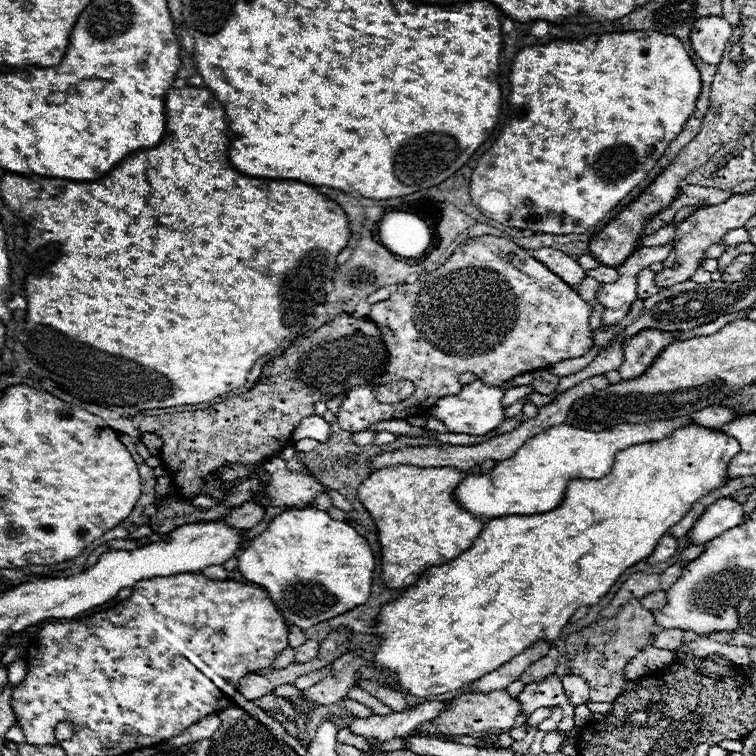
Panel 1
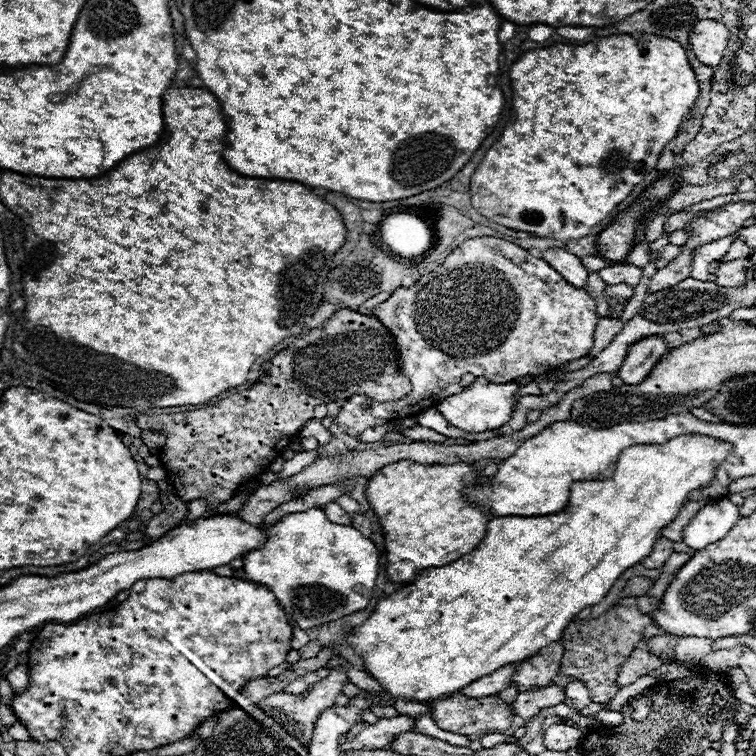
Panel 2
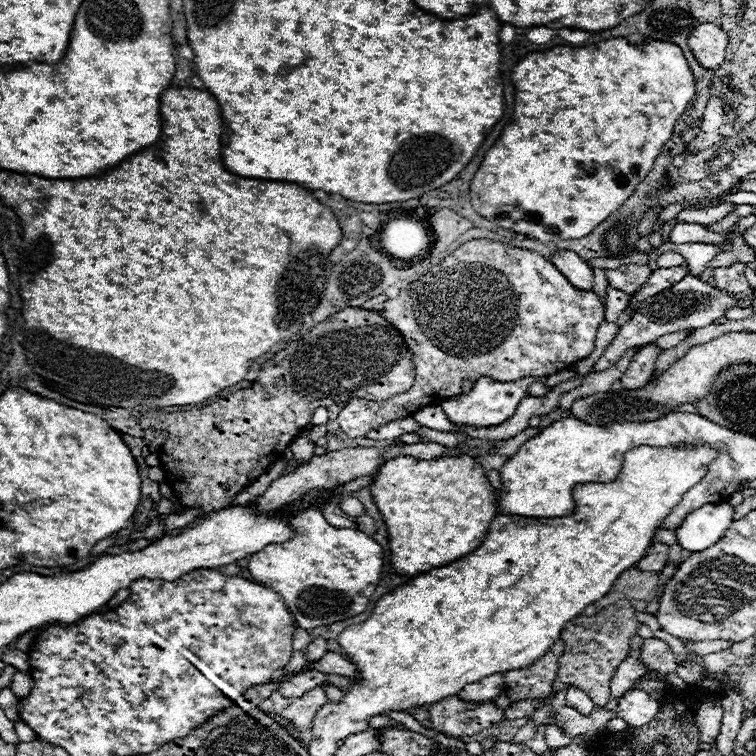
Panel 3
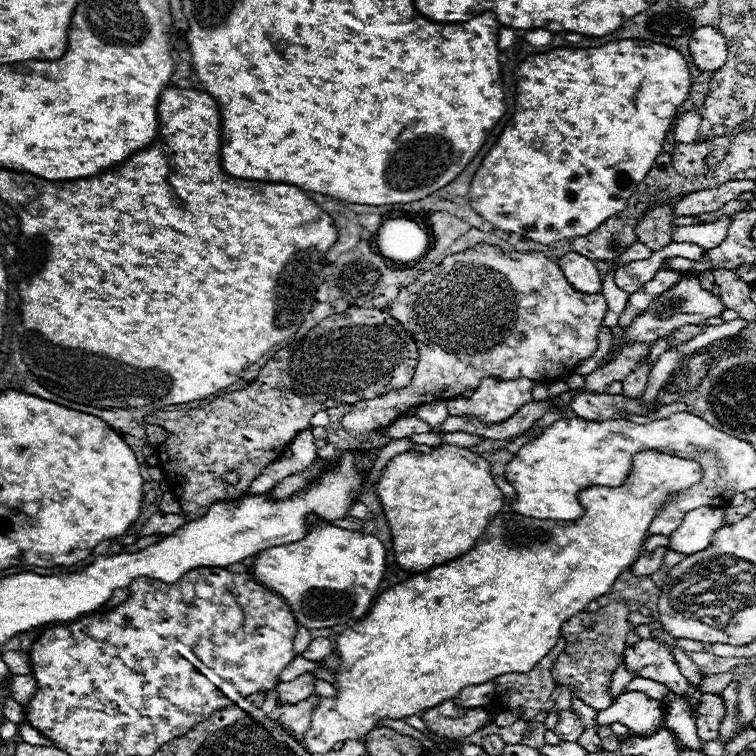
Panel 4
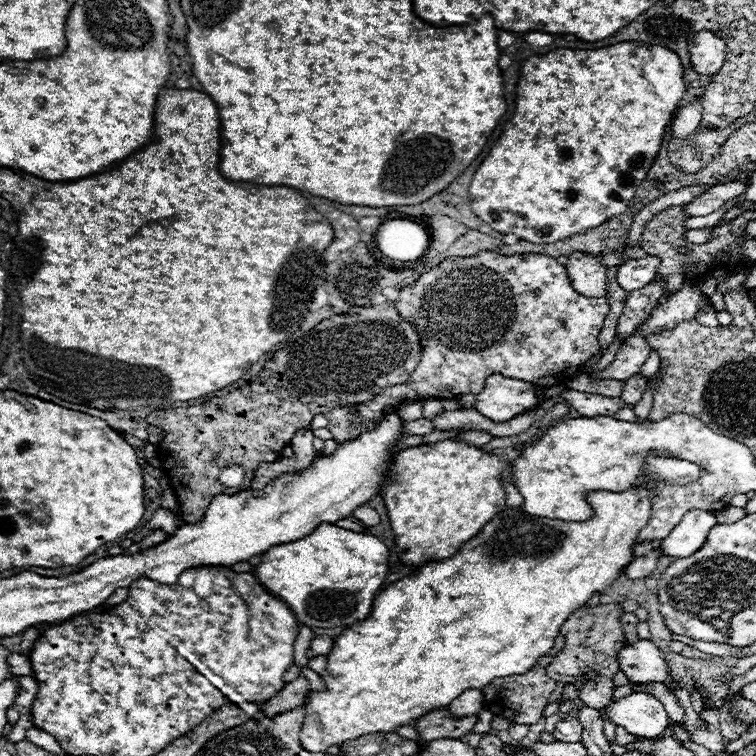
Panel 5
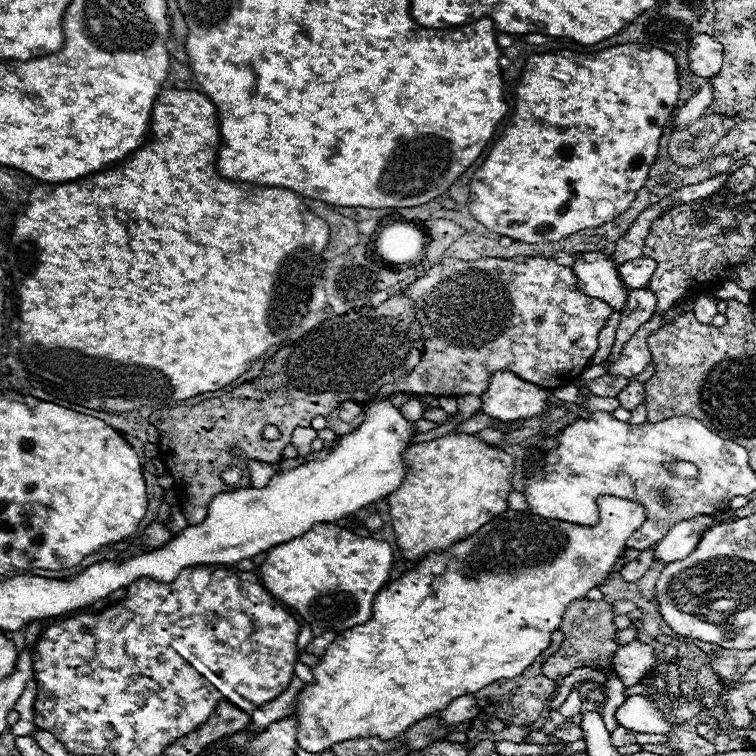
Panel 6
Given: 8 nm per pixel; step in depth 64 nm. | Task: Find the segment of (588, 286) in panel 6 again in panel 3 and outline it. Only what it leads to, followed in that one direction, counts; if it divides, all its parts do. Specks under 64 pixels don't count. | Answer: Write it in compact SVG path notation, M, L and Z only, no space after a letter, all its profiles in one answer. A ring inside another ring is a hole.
M562 250L552 256L552 264L558 266L558 270L566 276L566 280L570 280L570 284L574 284L578 290L592 292L594 272L592 272L590 264L586 260L582 260L578 254L574 254L570 250Z

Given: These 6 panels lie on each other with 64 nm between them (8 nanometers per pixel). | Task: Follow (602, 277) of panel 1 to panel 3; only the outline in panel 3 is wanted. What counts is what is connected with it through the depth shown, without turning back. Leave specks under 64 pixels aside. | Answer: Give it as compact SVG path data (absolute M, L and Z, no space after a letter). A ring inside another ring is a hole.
M626 264L616 270L606 270L606 278L610 286L624 290L626 294L634 294L640 284L644 284L650 278L652 270L648 264Z

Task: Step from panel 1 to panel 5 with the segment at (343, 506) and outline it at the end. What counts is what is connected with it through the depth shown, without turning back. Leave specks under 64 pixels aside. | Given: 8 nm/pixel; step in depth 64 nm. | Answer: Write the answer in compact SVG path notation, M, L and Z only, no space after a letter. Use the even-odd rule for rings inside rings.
M360 506L360 508L356 508L356 510L352 512L352 516L358 518L360 522L364 522L366 526L376 526L376 524L380 524L380 516L378 516L378 512L372 510L372 508L368 508L368 506Z

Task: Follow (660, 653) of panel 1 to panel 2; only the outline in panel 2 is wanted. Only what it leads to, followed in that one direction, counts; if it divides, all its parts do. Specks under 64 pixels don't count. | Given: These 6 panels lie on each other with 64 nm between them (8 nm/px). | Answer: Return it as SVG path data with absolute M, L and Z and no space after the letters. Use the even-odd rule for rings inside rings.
M642 640L642 642L636 644L634 652L630 654L630 658L622 664L622 668L620 668L620 672L618 672L616 684L618 684L618 688L622 688L622 686L626 686L626 684L632 684L632 682L638 680L640 676L644 676L644 674L660 668L662 664L664 664L664 660L650 656L650 652L648 652L648 648L646 648L646 642Z

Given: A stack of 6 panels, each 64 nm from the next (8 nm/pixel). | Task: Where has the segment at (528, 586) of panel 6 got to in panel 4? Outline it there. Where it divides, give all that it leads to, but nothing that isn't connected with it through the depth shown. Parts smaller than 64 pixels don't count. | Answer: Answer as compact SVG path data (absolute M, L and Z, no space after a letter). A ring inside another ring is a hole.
M646 450L646 452L638 452L634 456L634 468L630 472L630 478L620 486L620 488L604 488L604 486L592 486L592 488L586 488L580 492L580 504L586 506L586 514L580 518L580 520L538 520L538 518L528 518L528 516L522 516L522 514L516 514L516 512L498 512L494 516L494 520L486 526L486 532L482 534L482 540L476 540L476 548L458 556L456 560L450 560L446 564L440 564L440 566L434 566L434 568L428 568L426 572L422 574L416 574L392 588L388 588L386 592L382 592L370 614L346 628L338 640L336 640L336 656L340 658L340 666L338 670L334 670L334 682L332 686L336 688L336 694L332 698L324 698L320 696L320 702L318 706L314 708L312 712L312 724L310 724L310 730L304 734L304 748L310 752L310 754L326 754L332 750L332 744L338 744L338 742L346 742L346 740L356 740L356 738L362 738L366 736L368 732L372 732L376 728L376 722L380 722L382 718L392 718L392 720L404 720L406 716L418 716L420 712L428 710L428 708L434 708L446 700L452 700L460 694L462 688L466 686L476 686L476 684L484 684L496 676L502 676L502 674L510 674L510 672L530 672L530 668L534 668L556 644L556 640L560 638L560 628L562 628L562 622L570 620L576 612L584 610L584 606L592 600L596 600L598 596L602 594L608 594L612 584L616 582L616 578L634 564L634 560L640 556L640 546L644 544L644 540L648 538L646 532L648 532L648 526L652 522L652 518L656 516L656 512L660 510L662 502L666 502L668 494L670 492L680 492L680 490L686 490L690 488L692 484L696 484L698 480L702 478L702 468L700 464L696 464L694 460L686 460L686 458L678 458L678 456L670 456L670 454L660 454L660 452L654 452L654 450Z

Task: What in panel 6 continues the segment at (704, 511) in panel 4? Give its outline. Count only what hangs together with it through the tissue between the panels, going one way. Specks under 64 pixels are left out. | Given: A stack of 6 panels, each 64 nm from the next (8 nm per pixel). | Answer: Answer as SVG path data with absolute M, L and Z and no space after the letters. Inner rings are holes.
M698 516L692 520L682 520L680 524L674 524L670 532L654 544L654 560L662 564L670 564L676 560L686 558L700 542L702 528L708 528L712 524L712 516Z

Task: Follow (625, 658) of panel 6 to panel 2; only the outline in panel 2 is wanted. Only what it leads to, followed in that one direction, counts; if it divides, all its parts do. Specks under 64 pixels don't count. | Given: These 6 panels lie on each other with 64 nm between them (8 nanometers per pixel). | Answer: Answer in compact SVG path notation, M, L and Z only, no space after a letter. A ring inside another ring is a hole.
M666 634L666 636L652 636L646 640L648 648L652 654L660 656L660 654L666 654L670 658L674 658L674 646L678 642L678 636L672 636L672 634Z

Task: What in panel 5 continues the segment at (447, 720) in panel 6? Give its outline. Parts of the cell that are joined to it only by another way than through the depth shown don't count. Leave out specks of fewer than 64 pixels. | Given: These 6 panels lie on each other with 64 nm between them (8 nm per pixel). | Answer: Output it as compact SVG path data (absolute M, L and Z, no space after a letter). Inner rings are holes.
M466 690L462 692L462 696L458 696L458 700L454 700L448 710L452 716L472 716L472 714L478 714L480 712L480 700L482 696L482 690Z

